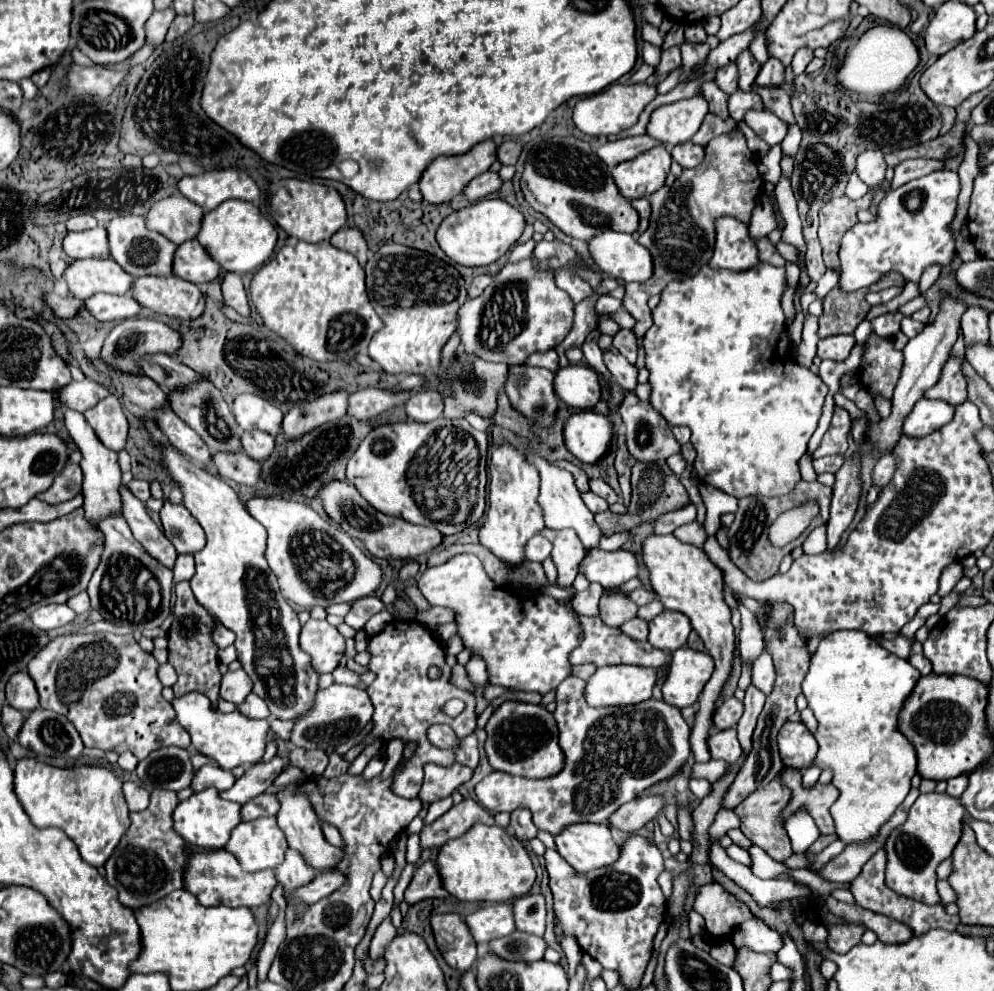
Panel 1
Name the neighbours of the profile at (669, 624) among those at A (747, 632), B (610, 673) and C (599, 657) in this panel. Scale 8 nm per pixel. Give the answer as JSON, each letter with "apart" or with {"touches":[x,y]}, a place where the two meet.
{"A":"apart","B":"apart","C":{"touches":[658,648]}}

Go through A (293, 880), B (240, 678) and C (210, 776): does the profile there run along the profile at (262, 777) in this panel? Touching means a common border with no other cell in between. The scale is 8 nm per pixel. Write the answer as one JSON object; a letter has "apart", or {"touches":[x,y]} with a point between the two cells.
{"A":"apart","B":"apart","C":{"touches":[229,787]}}

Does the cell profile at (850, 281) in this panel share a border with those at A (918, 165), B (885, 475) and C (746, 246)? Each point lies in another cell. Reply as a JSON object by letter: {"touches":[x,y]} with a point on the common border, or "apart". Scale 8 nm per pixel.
{"A":{"touches":[916,178]},"B":"apart","C":"apart"}

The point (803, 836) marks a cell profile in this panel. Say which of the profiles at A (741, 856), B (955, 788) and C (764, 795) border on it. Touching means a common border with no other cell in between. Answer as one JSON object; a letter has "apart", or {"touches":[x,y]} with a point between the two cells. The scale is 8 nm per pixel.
{"A":"apart","B":"apart","C":{"touches":[788,836]}}

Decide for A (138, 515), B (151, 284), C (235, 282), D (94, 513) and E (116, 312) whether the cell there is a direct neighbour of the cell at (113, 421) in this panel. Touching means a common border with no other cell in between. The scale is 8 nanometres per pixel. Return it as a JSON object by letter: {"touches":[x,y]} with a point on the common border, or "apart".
{"A":"apart","B":"apart","C":"apart","D":{"touches":[97,435]},"E":"apart"}

